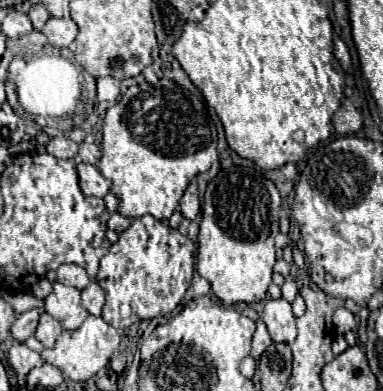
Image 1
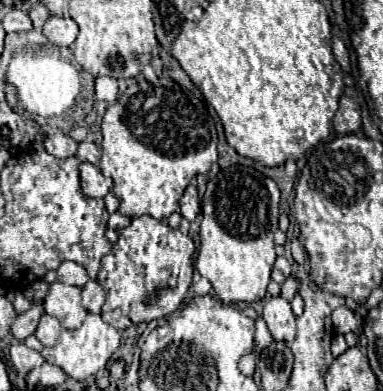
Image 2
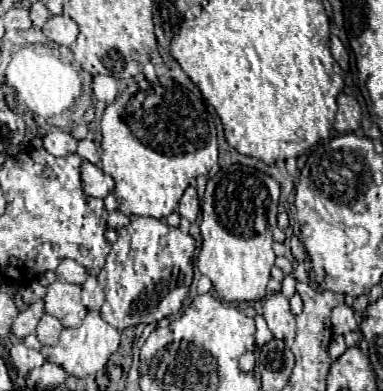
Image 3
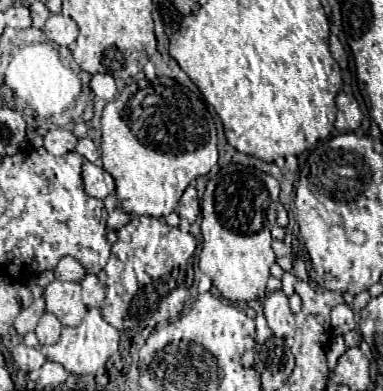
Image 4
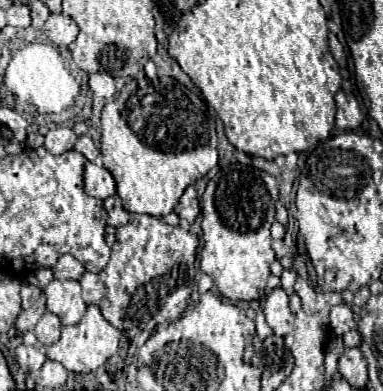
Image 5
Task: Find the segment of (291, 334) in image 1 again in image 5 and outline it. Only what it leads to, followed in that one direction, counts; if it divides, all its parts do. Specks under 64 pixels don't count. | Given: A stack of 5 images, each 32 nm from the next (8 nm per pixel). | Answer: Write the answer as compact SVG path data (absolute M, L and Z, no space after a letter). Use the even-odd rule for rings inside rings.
M274 288L264 300L264 316L276 336L290 336L294 332L294 314L288 306L288 294Z

